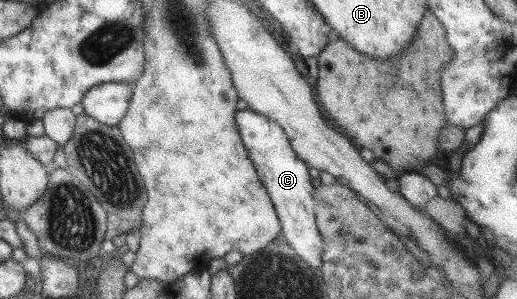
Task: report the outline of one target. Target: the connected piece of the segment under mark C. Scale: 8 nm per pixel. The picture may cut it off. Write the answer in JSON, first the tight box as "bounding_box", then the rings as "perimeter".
{"bounding_box":[235,110,324,269],"perimeter":[[[248,110],[235,112],[235,124],[241,143],[248,153],[248,159],[251,161],[256,171],[257,177],[267,195],[273,204],[277,219],[279,220],[281,232],[280,237],[291,245],[291,249],[313,269],[323,267],[321,261],[321,248],[324,242],[321,241],[321,235],[318,233],[315,221],[314,197],[315,188],[311,186],[308,166],[292,151],[289,140],[281,127],[275,121],[269,120]]]}

